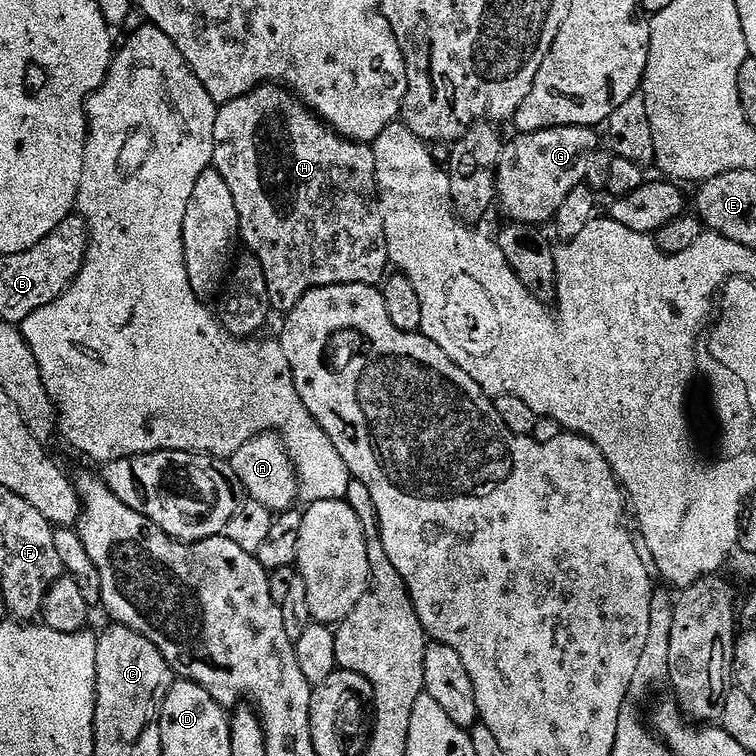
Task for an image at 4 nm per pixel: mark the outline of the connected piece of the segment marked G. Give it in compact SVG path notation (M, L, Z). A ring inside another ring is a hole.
M547 128L513 135L513 140L504 145L496 171L498 208L508 215L507 219L533 226L555 221L558 206L566 202L566 194L585 183L589 155L602 144L596 134L596 128Z

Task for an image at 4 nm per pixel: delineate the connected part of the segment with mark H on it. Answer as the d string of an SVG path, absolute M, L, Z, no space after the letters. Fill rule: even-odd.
M262 84L250 94L221 104L216 110L214 122L214 158L212 167L226 178L226 186L230 186L230 194L234 194L234 206L238 206L240 219L240 239L243 247L251 255L262 262L262 270L266 274L268 287L268 303L281 314L291 312L292 307L310 290L325 288L335 284L371 284L379 285L385 279L390 268L388 247L386 246L386 230L384 229L384 213L380 211L380 198L376 186L376 159L371 144L359 144L347 140L328 127L311 108L307 108L289 89L279 84Z

